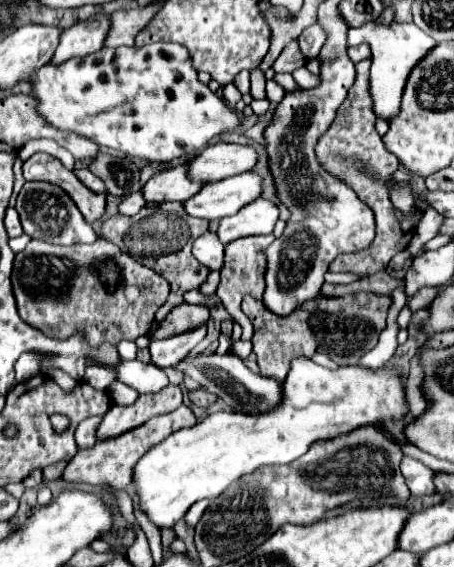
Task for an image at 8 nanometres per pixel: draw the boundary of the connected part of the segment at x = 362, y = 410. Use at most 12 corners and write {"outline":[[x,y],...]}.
{"outline":[[295,359],[279,407],[219,411],[135,467],[173,527],[235,479],[409,413],[399,369]]}

